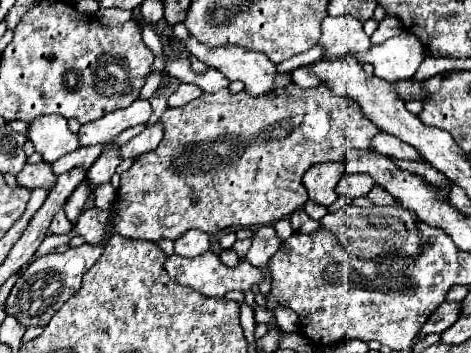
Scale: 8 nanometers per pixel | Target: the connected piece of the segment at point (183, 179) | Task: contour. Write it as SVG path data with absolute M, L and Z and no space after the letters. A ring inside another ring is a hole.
M292 82L278 92L268 92L262 96L250 96L244 90L232 94L228 88L222 88L214 94L202 94L182 108L166 108L160 122L166 130L160 146L148 154L138 156L132 168L120 176L118 196L112 208L98 210L92 207L84 210L70 236L46 236L36 256L50 254L58 246L68 244L74 234L82 234L88 244L106 246L110 226L112 234L160 242L176 240L192 228L214 234L232 226L256 228L264 224L274 224L282 218L288 218L308 200L302 176L312 164L330 160L344 162L350 150L368 150L368 140L372 140L372 136L376 136L378 132L376 124L372 124L364 116L354 100L348 100L346 96L336 96L336 92L332 92L332 88L324 82L308 90L298 88ZM110 212L116 214L112 222L108 216Z

